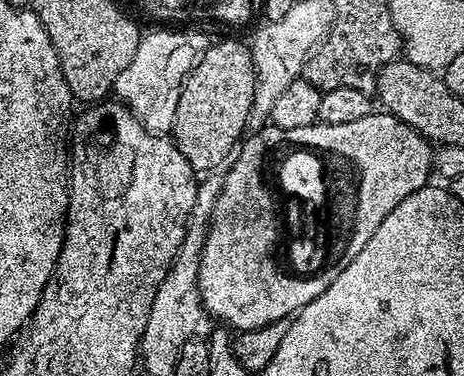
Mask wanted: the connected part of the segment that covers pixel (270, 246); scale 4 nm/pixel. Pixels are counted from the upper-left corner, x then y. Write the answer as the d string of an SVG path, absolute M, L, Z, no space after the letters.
M384 111L368 113L363 119L355 119L355 123L335 123L334 125L314 123L307 127L291 127L290 129L280 129L266 124L250 132L240 142L232 158L233 166L226 171L221 185L219 181L219 188L211 202L213 214L209 217L209 230L207 228L204 230L197 262L197 294L201 296L202 310L208 316L210 313L211 316L218 317L221 320L218 322L222 326L233 331L258 329L276 321L292 318L298 309L302 309L304 305L311 303L319 295L323 295L323 291L327 291L329 284L336 279L337 268L346 256L345 248L349 245L349 232L352 231L353 220L357 217L357 205L361 209L377 209L380 205L385 205L386 210L393 209L404 197L415 190L422 189L430 180L429 169L431 173L435 153L432 148L430 150L429 148L431 148L430 142L420 133L416 133L410 125L404 125L398 117L392 117Z

